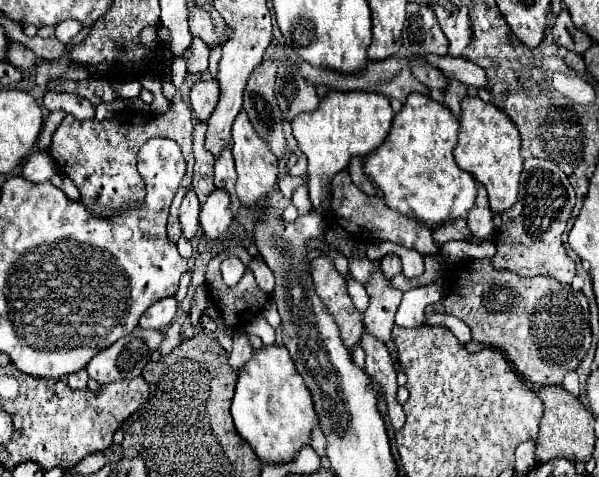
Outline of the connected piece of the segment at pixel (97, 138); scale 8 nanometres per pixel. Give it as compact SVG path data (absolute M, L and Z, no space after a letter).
M172 103L170 111L164 115L140 115L134 111L118 113L104 121L80 121L72 115L66 115L60 127L56 129L50 145L50 155L56 161L58 169L74 181L80 191L80 201L96 211L98 215L114 215L128 207L138 207L142 203L142 177L136 171L136 153L138 149L156 135L176 141L186 159L186 175L172 201L168 221L167 235L170 241L178 241L181 236L179 208L189 188L192 187L192 111L186 103Z

